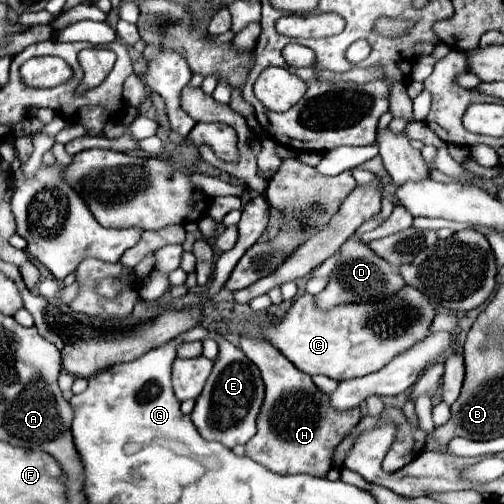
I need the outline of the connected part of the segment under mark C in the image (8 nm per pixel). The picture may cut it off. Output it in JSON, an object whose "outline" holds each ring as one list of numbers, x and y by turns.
{"outline":[[410,285,378,303,342,303,326,311,318,309,314,295,302,295,280,323,266,329,266,341,278,347,300,371,346,381,380,371,396,355,422,341,430,333,434,315,432,303]]}

